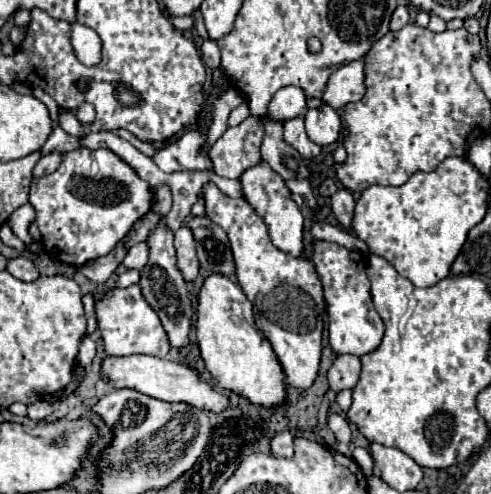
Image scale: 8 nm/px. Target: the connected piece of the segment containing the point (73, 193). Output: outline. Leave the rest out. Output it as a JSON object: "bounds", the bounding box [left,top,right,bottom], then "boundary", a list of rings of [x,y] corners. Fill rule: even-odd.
{"bounds":[29,149,151,267],"boundary":[[[75,149],[63,155],[63,163],[59,165],[59,169],[51,175],[45,177],[35,177],[31,181],[31,193],[29,193],[29,203],[33,205],[35,213],[37,213],[37,225],[41,231],[41,239],[43,239],[43,249],[69,265],[81,267],[87,261],[93,261],[97,257],[105,257],[109,255],[117,243],[129,233],[129,229],[151,209],[151,191],[149,185],[137,177],[137,173],[125,163],[121,161],[113,151],[109,149]]]}

